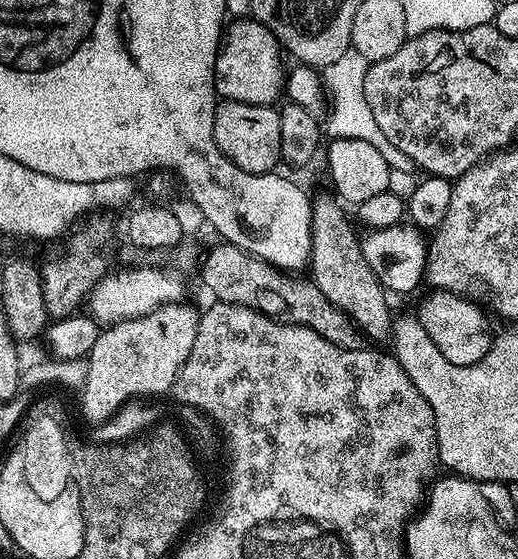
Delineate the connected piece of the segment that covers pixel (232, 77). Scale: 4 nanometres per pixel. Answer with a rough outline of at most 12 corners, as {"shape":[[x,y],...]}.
{"shape":[[252,17],[231,20],[215,59],[217,98],[273,106],[286,77]]}

